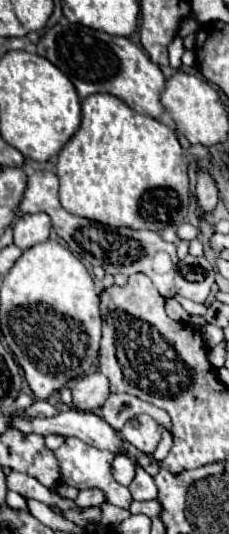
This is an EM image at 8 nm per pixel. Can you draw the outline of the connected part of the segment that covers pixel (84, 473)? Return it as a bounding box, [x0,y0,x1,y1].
[54,437,132,509]

